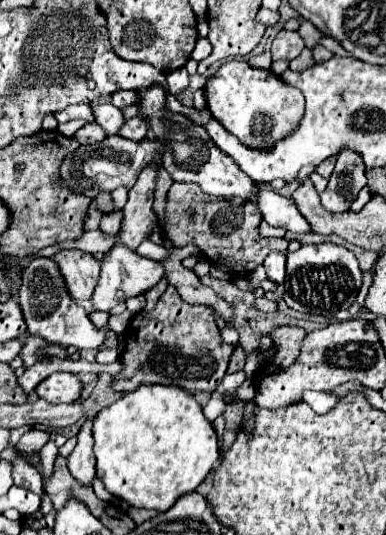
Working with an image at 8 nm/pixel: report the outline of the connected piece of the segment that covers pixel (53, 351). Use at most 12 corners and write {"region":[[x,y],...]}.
{"region":[[26,336],[20,358],[24,368],[48,358],[68,358],[66,348],[46,342],[40,336]]}

